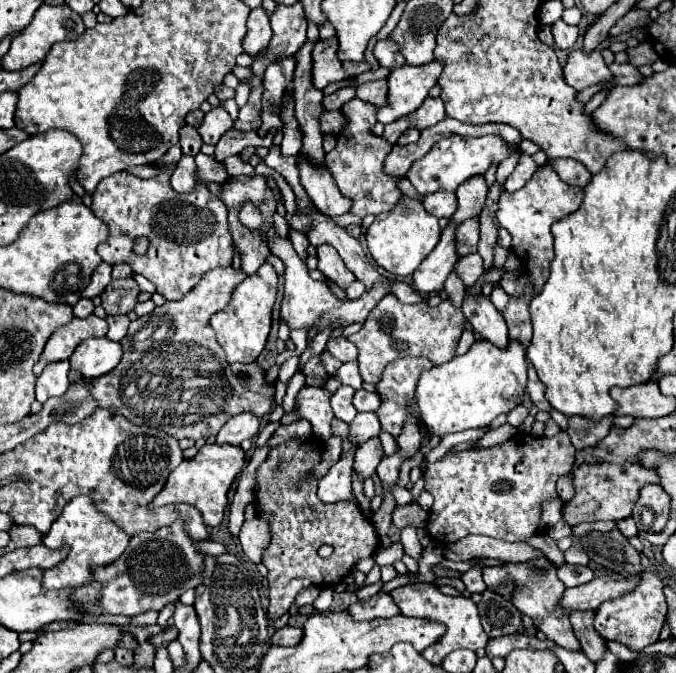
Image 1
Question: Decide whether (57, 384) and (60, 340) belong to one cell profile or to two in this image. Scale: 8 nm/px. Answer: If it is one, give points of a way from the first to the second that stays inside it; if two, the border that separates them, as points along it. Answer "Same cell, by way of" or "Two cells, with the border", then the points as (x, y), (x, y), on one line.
Two cells, with the border (36, 378), (39, 378), (42, 375), (43, 369), (45, 369), (47, 365), (50, 365), (51, 363), (57, 361), (69, 360)

